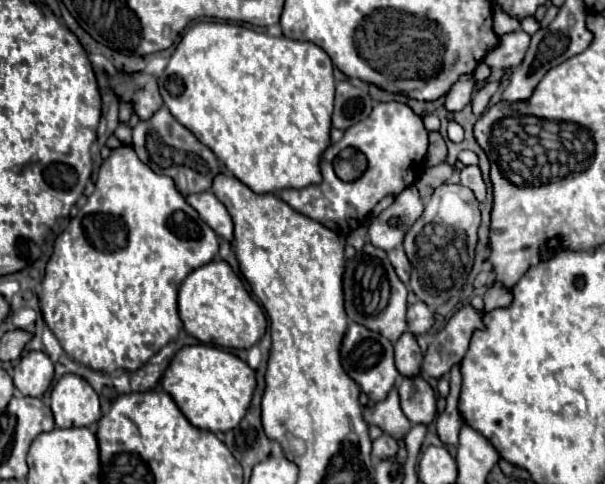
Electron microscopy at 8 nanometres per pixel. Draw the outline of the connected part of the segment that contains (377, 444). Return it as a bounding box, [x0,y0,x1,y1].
[373,434,399,460]

